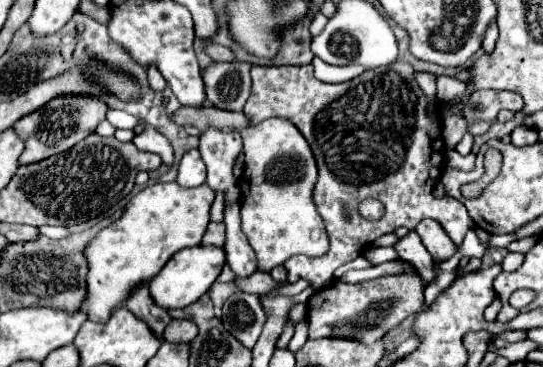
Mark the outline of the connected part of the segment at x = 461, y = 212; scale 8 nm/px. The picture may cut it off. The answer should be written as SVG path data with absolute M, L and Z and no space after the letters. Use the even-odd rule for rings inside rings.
M397 61L395 65L365 71L363 75L355 77L347 83L321 83L313 75L313 65L301 65L301 67L253 67L251 69L253 79L253 93L245 105L245 117L249 119L249 125L259 125L261 121L269 117L283 117L289 119L307 139L309 147L313 149L317 167L319 167L319 179L313 189L313 201L315 207L325 223L327 237L329 237L329 251L321 257L307 257L307 255L293 255L285 261L287 269L287 283L295 283L299 279L305 279L311 289L321 289L327 281L333 279L333 273L337 267L353 261L361 255L361 249L369 247L377 237L395 231L397 227L415 229L423 219L435 219L441 223L441 227L447 231L447 235L461 245L463 237L469 227L473 227L473 221L467 213L467 209L461 202L450 197L436 198L431 195L433 185L439 181L441 171L429 171L429 159L433 153L431 143L439 141L439 151L443 151L441 145L441 123L431 121L427 117L427 99L423 91L419 89L415 81L415 73L411 71L409 63ZM363 197L377 197L385 205L385 215L379 221L365 221L357 213L357 203Z

